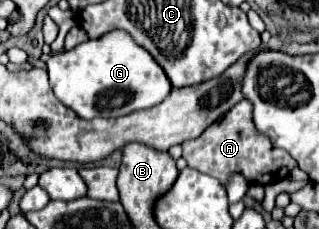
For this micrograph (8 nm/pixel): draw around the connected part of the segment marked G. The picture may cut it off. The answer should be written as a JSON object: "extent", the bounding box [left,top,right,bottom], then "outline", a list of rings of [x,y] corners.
{"extent":[42,30,174,120],"outline":[[[124,30],[106,32],[104,36],[86,40],[72,50],[42,54],[42,60],[48,68],[50,86],[56,98],[84,120],[98,116],[118,118],[136,110],[152,108],[174,90],[152,54],[140,48]]]}

